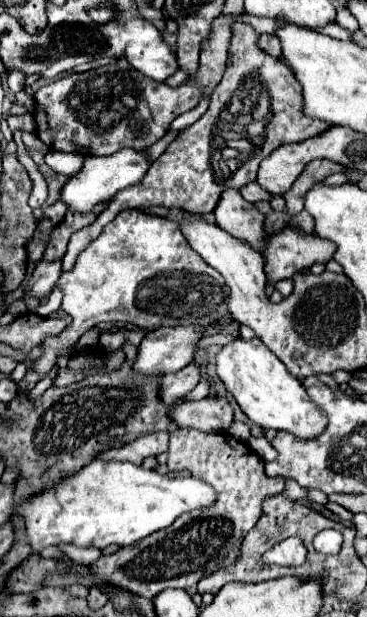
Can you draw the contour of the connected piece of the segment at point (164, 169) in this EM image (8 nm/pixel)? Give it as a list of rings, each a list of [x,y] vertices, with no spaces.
[[[234,20],[230,30],[232,40],[226,72],[210,96],[208,110],[192,126],[178,132],[176,140],[172,140],[164,154],[150,164],[140,184],[116,192],[110,204],[90,226],[74,232],[68,244],[68,252],[62,258],[64,272],[74,268],[78,254],[90,246],[92,240],[96,240],[96,236],[110,220],[114,220],[120,210],[166,206],[208,214],[214,210],[222,188],[242,188],[244,184],[256,180],[262,158],[266,158],[272,150],[286,142],[314,138],[330,128],[326,122],[306,118],[302,112],[298,112],[298,108],[302,108],[300,88],[294,84],[294,76],[290,76],[290,68],[286,68],[282,60],[268,56],[258,46],[260,34],[250,24]]]

